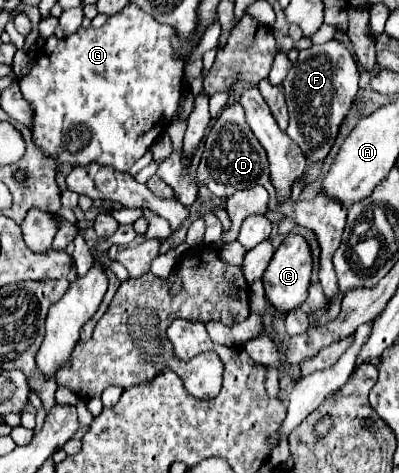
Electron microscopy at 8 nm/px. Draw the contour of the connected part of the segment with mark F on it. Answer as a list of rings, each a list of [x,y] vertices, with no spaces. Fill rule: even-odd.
[[[331,40],[321,46],[311,46],[309,50],[301,50],[299,58],[293,66],[293,72],[283,80],[285,102],[289,108],[289,126],[287,136],[303,150],[305,158],[311,162],[321,162],[329,154],[337,130],[345,120],[359,84],[357,62],[345,44]]]

